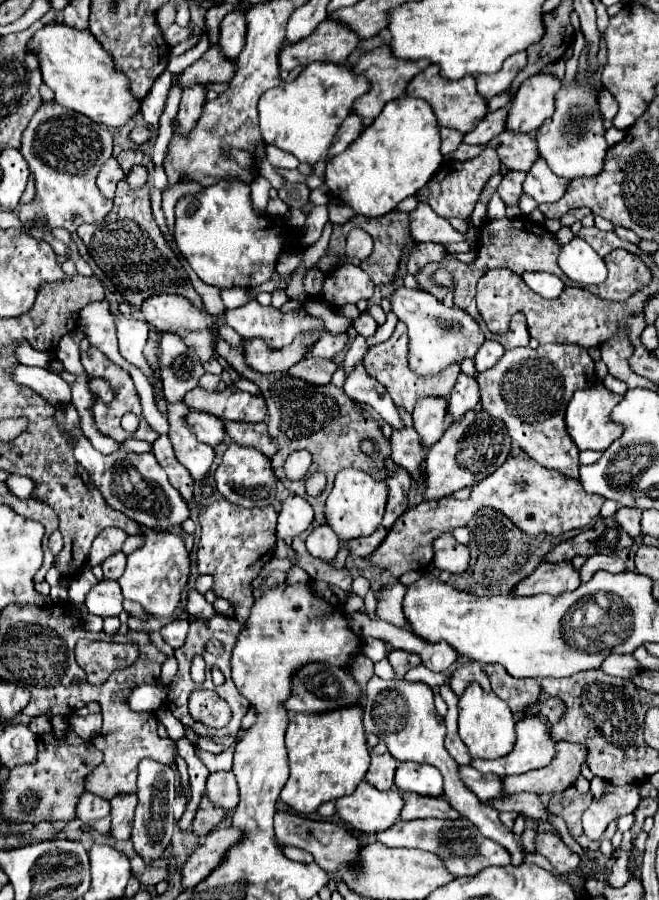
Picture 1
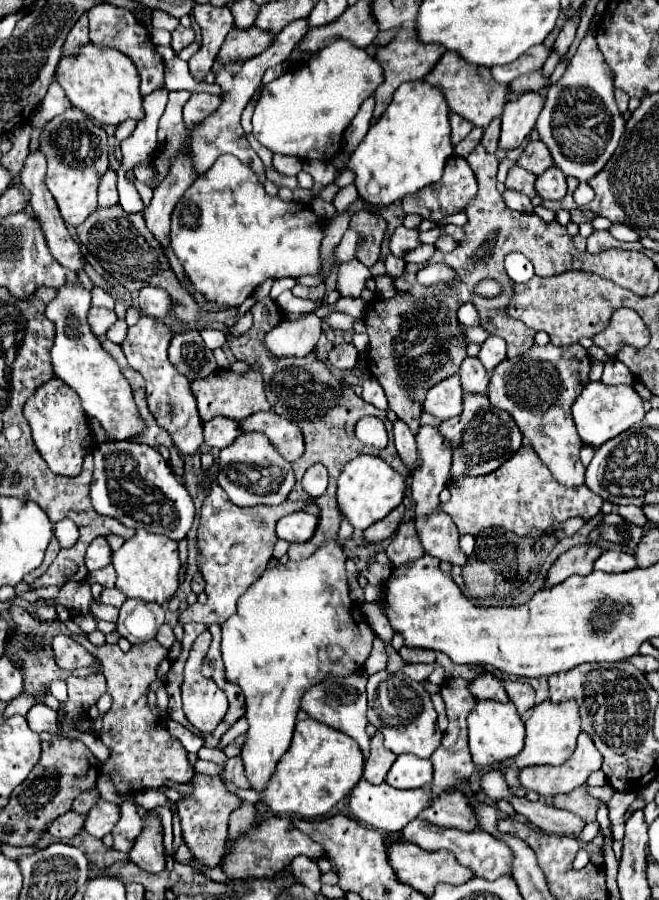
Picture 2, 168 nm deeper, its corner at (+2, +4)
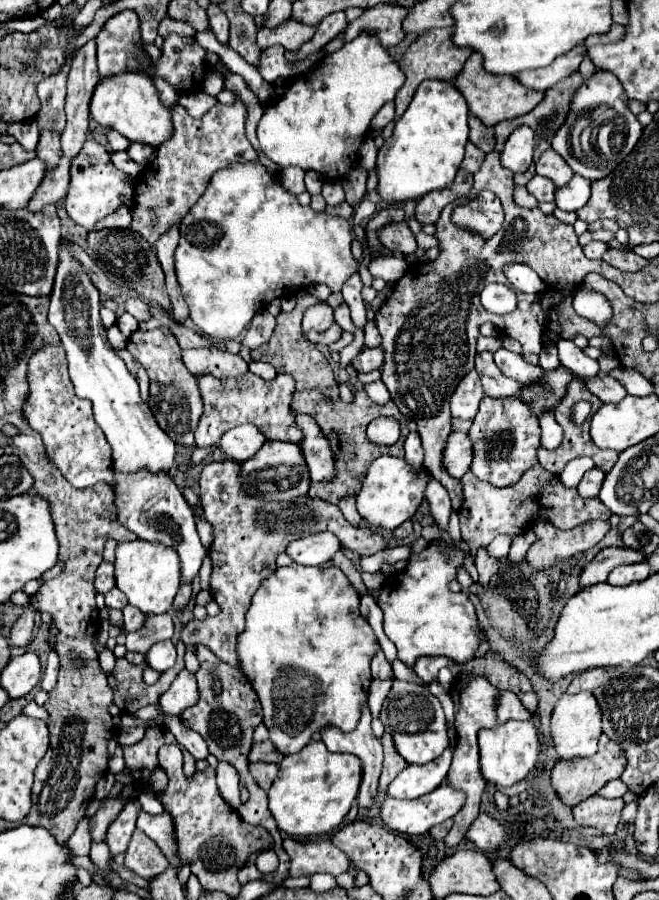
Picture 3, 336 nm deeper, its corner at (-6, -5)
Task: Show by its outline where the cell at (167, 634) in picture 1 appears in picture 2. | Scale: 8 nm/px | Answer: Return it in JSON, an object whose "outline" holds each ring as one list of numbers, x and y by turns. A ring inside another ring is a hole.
{"outline":[[163,624,157,632,157,640,161,642,161,646,165,648,171,648,171,644,175,642,175,634,173,634,173,628,169,624]]}

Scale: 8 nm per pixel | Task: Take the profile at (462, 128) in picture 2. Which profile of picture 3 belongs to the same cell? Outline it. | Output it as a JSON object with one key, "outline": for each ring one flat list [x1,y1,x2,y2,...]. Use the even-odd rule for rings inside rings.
{"outline":[[469,115,469,127,469,141,477,145,483,153,491,153,495,149,495,129,483,125,481,119,477,119,475,115]]}

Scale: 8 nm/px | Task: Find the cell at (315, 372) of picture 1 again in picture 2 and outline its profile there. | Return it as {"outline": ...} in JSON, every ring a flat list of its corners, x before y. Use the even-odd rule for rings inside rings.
{"outline":[[337,344,329,352,327,362,339,370,351,370,357,362,357,348,353,344]]}

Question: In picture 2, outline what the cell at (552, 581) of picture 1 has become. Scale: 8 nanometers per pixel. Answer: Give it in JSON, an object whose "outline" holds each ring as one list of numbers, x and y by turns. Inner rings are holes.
{"outline":[[575,546,567,552,563,552,555,564,551,564,547,576,545,576,545,586,553,586,553,584,559,584,563,580,567,580,569,576,575,576,575,574,581,574,581,576,587,576,593,572,593,562,595,558,601,554,603,550,599,546]]}

